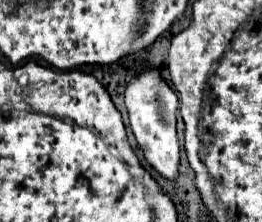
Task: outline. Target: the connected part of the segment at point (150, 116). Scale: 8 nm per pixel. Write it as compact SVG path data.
M145 71L137 75L125 91L125 105L129 111L131 131L145 155L145 161L165 179L175 181L179 175L179 141L175 131L175 111L179 107L175 91L161 79L159 71Z

